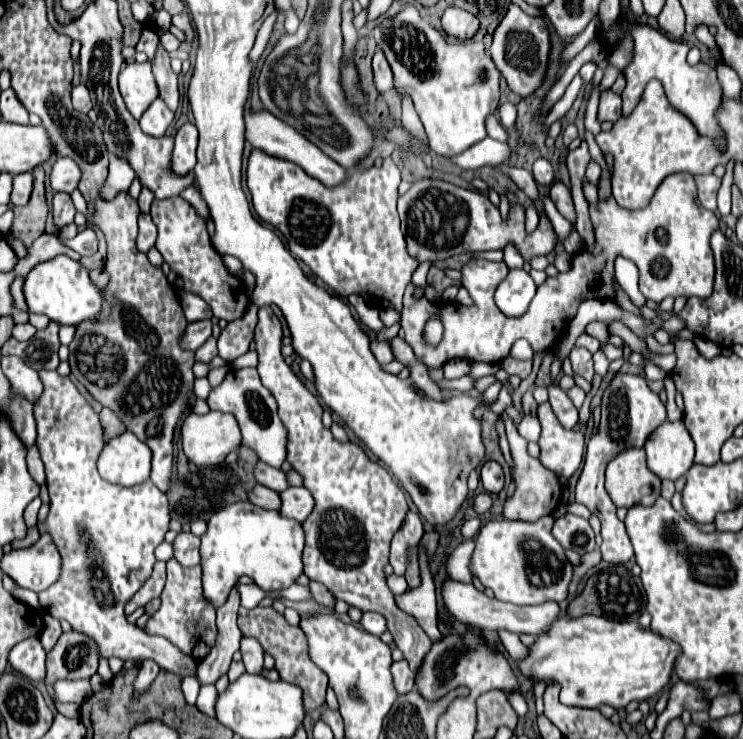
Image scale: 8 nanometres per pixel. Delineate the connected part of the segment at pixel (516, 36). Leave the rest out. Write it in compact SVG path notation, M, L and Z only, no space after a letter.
M510 4L506 16L502 18L502 22L494 32L490 54L496 68L500 70L500 74L506 78L508 86L516 94L528 96L542 84L546 64L548 64L548 52L550 52L550 36L548 36L546 22L542 18L528 16L520 6Z

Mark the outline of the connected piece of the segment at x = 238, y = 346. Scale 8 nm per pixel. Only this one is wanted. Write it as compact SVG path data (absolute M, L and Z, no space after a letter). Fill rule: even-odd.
M250 304L244 312L242 318L230 322L218 338L218 356L226 360L228 364L234 362L238 356L246 354L250 348L250 342L254 338L254 328L256 328L256 306Z

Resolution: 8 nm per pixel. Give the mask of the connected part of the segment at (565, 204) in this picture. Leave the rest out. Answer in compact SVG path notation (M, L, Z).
M554 182L552 190L550 190L550 198L556 204L558 212L572 224L576 224L576 210L574 210L574 202L572 202L572 194L570 188L562 182Z

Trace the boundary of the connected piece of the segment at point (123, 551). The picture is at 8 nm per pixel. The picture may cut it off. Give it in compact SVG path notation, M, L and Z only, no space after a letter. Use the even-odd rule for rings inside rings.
M40 370L40 380L44 384L42 396L34 404L34 418L38 426L36 446L46 468L46 486L50 492L50 514L46 522L38 524L40 532L48 532L62 556L62 578L52 584L52 588L38 594L42 608L54 618L64 618L78 632L92 636L100 648L102 656L118 656L120 660L146 660L152 658L160 668L178 674L180 678L196 676L196 660L184 654L180 648L170 644L160 636L148 636L136 624L130 624L124 614L126 602L144 586L152 568L156 564L154 548L164 542L164 534L170 528L170 504L168 496L160 492L152 482L140 486L118 486L108 484L98 474L98 456L104 450L106 438L100 416L92 410L86 398L78 392L68 376L60 376L56 370Z

